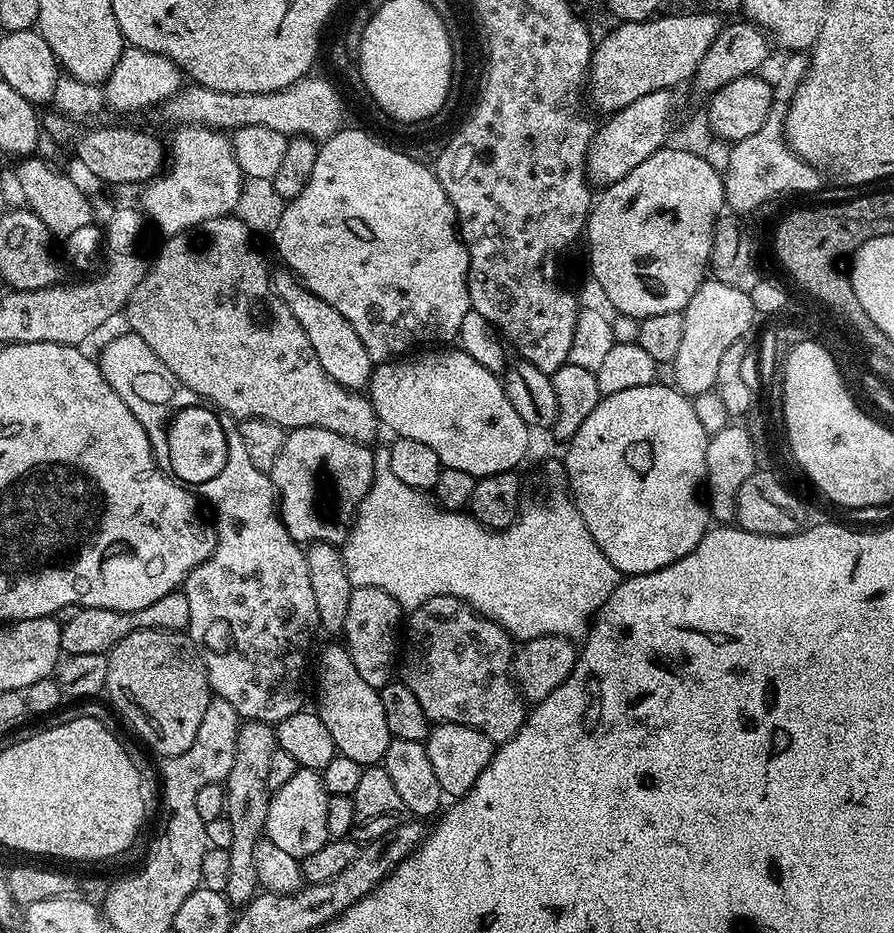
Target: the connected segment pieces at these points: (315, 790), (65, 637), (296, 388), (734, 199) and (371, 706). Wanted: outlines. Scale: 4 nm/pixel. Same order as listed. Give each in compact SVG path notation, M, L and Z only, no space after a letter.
M297 767L294 778L290 778L286 786L271 793L264 823L267 840L274 842L274 846L279 846L281 850L286 850L286 854L297 858L314 854L314 850L322 850L322 846L330 839L326 830L328 798L320 772L315 768Z
M177 590L166 594L166 598L158 598L154 606L146 606L142 610L123 612L122 610L106 610L105 608L81 608L70 622L60 629L60 651L64 656L74 654L106 654L126 634L134 634L134 630L143 628L161 628L167 632L184 632L190 622L190 602L186 602L183 591Z
M236 214L219 216L213 220L202 222L197 228L167 237L163 241L164 245L161 246L160 253L156 256L156 261L153 259L149 263L146 278L142 278L142 282L138 282L138 290L134 290L134 294L128 299L126 305L127 327L134 334L138 334L138 338L142 338L142 342L146 342L146 346L150 346L150 350L154 350L154 354L160 359L162 366L166 366L166 370L170 370L170 374L174 374L174 378L178 378L178 382L182 382L182 386L194 390L194 394L198 394L201 400L221 413L229 412L230 415L236 416L235 418L240 420L248 420L252 416L262 418L274 422L285 430L321 428L330 430L342 438L350 438L359 444L375 445L377 443L377 441L375 442L376 435L382 432L382 425L376 416L371 400L359 391L342 387L341 384L330 378L330 374L326 374L326 370L322 370L322 362L318 362L318 358L314 354L314 346L310 346L310 338L306 338L306 330L302 330L302 326L298 326L298 318L294 318L294 314L290 314L286 302L278 300L276 293L272 291L272 272L270 267L268 268L267 262L260 257L259 250L252 245L252 238L254 238L253 233Z
M789 51L788 56L780 64L780 73L772 84L772 101L770 114L766 114L766 122L750 138L742 138L731 145L728 152L728 165L722 168L724 181L724 203L733 213L755 213L762 202L779 196L787 198L791 192L816 192L820 188L822 173L813 164L808 164L798 154L792 152L791 146L784 139L784 123L790 102L798 90L804 75L808 73L810 59L807 51Z
M330 644L321 652L316 670L316 694L316 711L330 731L337 751L365 766L381 763L393 738L389 734L380 693L359 676L345 645Z

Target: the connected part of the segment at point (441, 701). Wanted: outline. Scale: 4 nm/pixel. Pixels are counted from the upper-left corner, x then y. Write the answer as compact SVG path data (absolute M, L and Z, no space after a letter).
M453 596L430 598L409 616L398 676L418 698L428 721L477 728L496 746L512 740L524 725L526 701L512 678L514 641L507 630Z

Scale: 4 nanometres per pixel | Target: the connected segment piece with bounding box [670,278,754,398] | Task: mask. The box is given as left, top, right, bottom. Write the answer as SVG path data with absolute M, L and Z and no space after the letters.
M708 278L690 298L683 314L686 327L682 330L682 343L678 346L678 354L672 359L670 371L676 379L676 391L691 398L715 389L722 354L726 354L733 342L749 335L748 327L754 319L754 311L749 293L734 290L734 286L726 286L726 282Z

